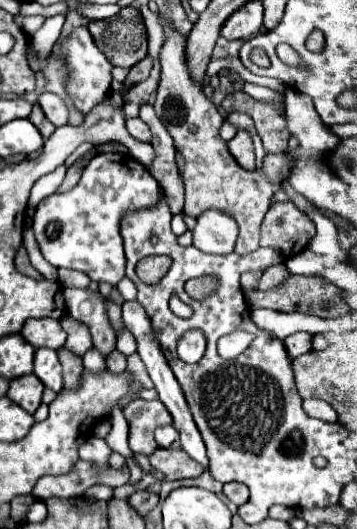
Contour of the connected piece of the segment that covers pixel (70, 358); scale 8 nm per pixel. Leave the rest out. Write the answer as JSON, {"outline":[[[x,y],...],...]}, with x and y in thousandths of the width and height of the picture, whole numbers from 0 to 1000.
{"outline":[[[162,660],[162,675],[174,686],[174,713],[179,713],[179,735],[213,735],[224,728],[224,713],[230,713],[230,679],[207,667],[196,667],[190,660]]]}

